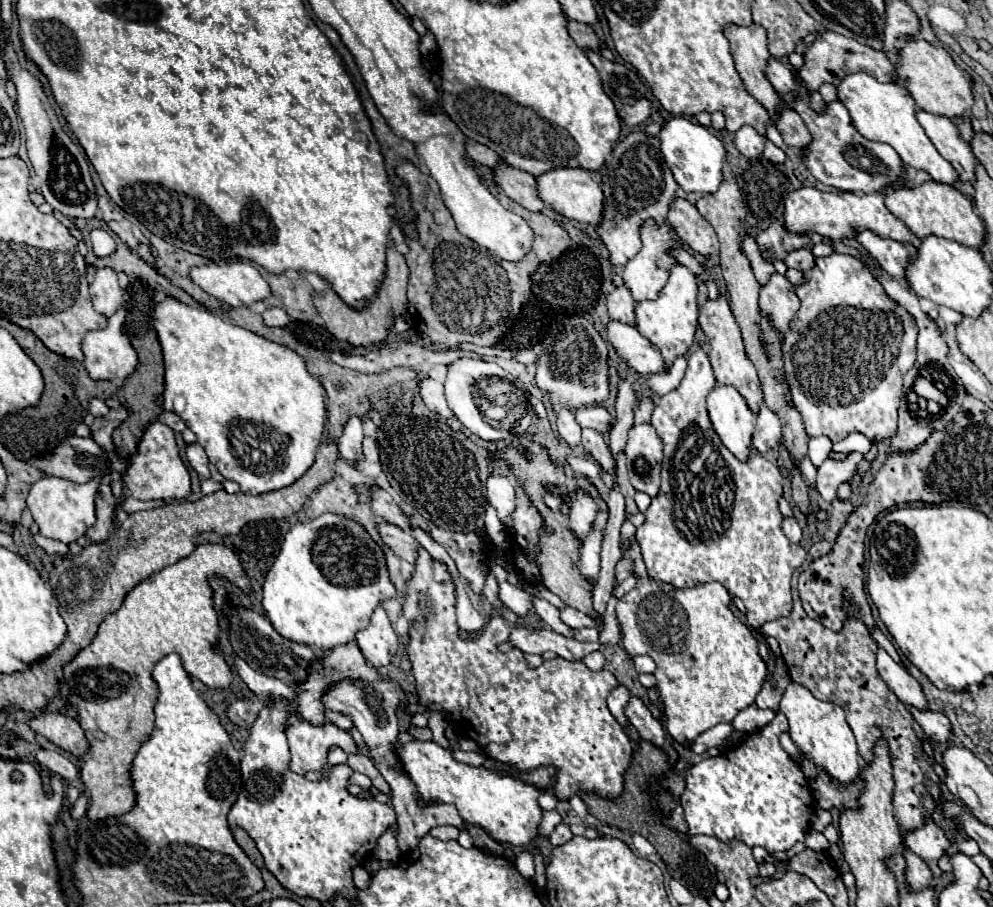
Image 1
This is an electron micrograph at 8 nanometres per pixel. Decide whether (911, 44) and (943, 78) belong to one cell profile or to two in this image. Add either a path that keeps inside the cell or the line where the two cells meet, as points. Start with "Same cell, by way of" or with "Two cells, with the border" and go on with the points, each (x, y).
Same cell, by way of (929, 59)

